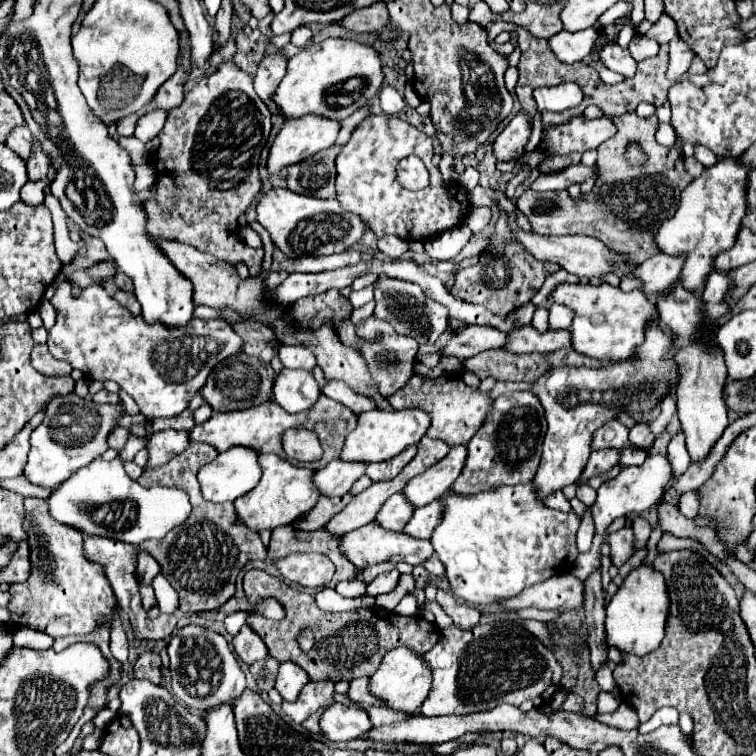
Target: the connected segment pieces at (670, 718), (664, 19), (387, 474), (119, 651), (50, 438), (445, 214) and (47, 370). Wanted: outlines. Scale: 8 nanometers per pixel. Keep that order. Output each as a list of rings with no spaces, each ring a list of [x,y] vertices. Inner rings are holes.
[[[663,707],[647,723],[639,725],[639,733],[649,733],[661,725],[677,725],[677,723],[679,723],[679,711],[671,707]]]
[[[663,13],[659,17],[659,21],[645,35],[649,39],[655,39],[659,45],[663,45],[663,43],[669,43],[671,39],[677,37],[677,25],[675,25],[675,21],[667,13]]]
[[[413,445],[411,449],[405,449],[403,453],[399,453],[399,457],[393,457],[391,461],[383,461],[383,463],[375,463],[375,465],[367,465],[365,469],[365,475],[371,479],[371,481],[389,481],[393,479],[417,453],[417,447]]]
[[[119,621],[119,625],[111,631],[111,653],[121,665],[127,663],[127,637],[123,631],[123,621]]]
[[[71,393],[67,397],[51,399],[45,413],[43,423],[31,433],[31,449],[23,475],[33,485],[55,487],[107,449],[107,435],[115,427],[115,419],[123,413],[123,405],[95,405],[93,401],[79,399]]]
[[[369,115],[351,133],[351,139],[335,159],[337,201],[345,211],[359,215],[377,237],[397,235],[401,239],[423,239],[455,229],[463,223],[469,209],[467,191],[461,185],[451,185],[447,191],[439,181],[439,169],[431,165],[431,157],[431,137],[395,115]],[[407,155],[417,155],[427,165],[431,175],[427,189],[413,193],[399,185],[395,167]]]
[[[35,345],[33,353],[31,353],[31,365],[43,375],[71,375],[71,371],[73,371],[71,365],[67,365],[65,361],[51,359],[47,345]]]

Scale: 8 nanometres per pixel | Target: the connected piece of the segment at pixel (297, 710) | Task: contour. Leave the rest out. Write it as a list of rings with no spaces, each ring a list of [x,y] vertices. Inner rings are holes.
[[[309,681],[297,701],[287,703],[283,701],[283,711],[295,721],[295,723],[303,723],[315,709],[319,707],[329,707],[333,703],[333,683],[331,681]]]

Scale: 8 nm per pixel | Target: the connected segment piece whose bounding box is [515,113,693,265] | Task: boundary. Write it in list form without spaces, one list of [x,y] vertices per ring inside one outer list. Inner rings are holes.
[[[625,113],[613,117],[613,123],[617,133],[599,145],[599,179],[589,195],[571,199],[567,191],[535,193],[527,189],[515,201],[515,207],[529,219],[531,229],[539,235],[589,235],[599,239],[611,251],[627,255],[633,265],[641,265],[657,253],[655,245],[651,245],[651,237],[657,229],[653,225],[673,217],[679,205],[679,195],[693,181],[693,177],[685,171],[683,155],[677,155],[675,147],[661,147],[655,141],[655,115],[641,119],[635,113]],[[631,141],[645,147],[643,151],[647,161],[643,167],[633,167],[625,161],[625,147]]]

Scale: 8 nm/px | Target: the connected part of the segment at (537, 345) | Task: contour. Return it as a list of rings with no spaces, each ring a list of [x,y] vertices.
[[[531,325],[513,329],[507,333],[507,341],[503,345],[505,351],[509,353],[551,353],[561,347],[571,347],[571,333],[569,331],[559,331],[559,333],[535,333]]]

